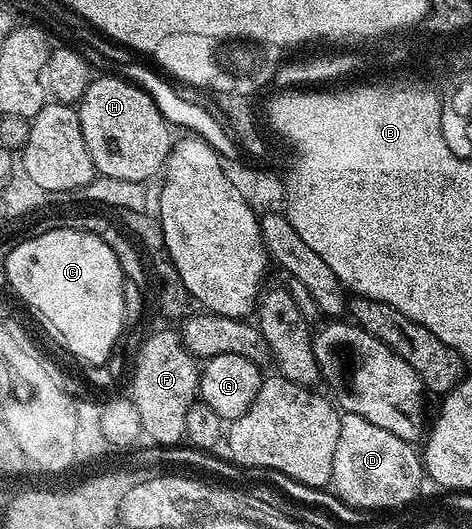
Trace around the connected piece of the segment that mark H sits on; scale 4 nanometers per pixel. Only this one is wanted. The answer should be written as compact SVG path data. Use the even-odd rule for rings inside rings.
M122 74L103 75L100 79L99 76L92 78L89 89L85 89L78 101L77 110L81 121L81 137L85 137L89 157L100 176L121 178L122 181L145 182L154 180L166 168L167 158L171 156L173 146L173 128L161 115L149 93L124 79Z

